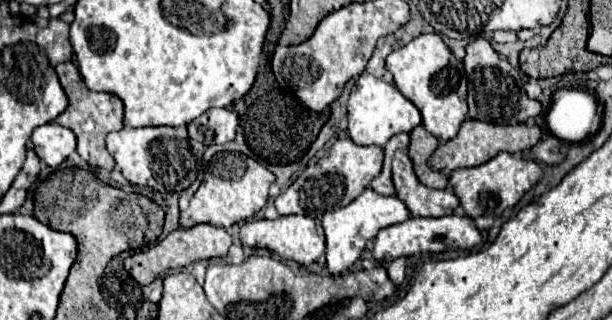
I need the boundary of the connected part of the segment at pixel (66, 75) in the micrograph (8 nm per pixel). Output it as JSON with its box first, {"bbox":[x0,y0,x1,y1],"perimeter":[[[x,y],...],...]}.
{"bbox":[55,61,123,171],"perimeter":[[[71,61],[59,63],[55,67],[61,87],[65,89],[67,97],[69,97],[69,107],[55,119],[55,123],[69,127],[75,135],[77,135],[77,153],[91,165],[91,167],[103,167],[107,171],[113,169],[115,161],[109,155],[109,151],[105,149],[105,137],[111,131],[119,131],[123,127],[123,101],[117,95],[111,93],[95,93],[89,91],[87,85],[83,83],[81,73],[77,71],[77,67]]]}

